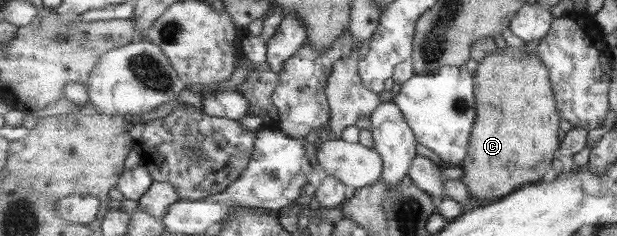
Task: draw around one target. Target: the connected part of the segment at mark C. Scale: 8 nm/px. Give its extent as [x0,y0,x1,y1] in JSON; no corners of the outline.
[460,47,562,205]

